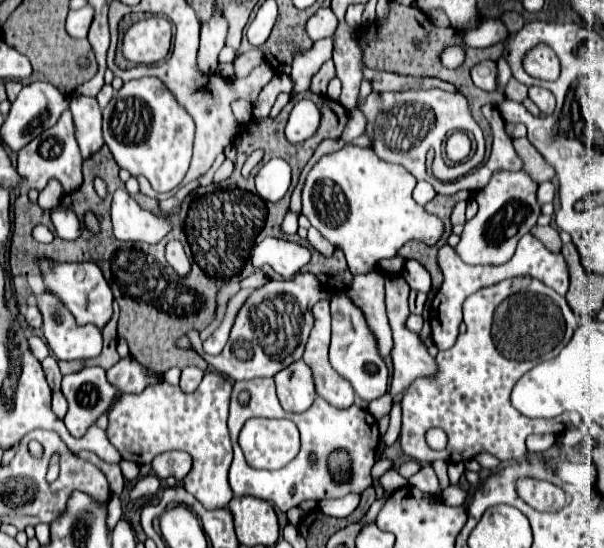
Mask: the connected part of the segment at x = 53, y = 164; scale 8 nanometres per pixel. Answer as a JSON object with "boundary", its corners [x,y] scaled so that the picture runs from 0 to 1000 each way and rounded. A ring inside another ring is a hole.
{"boundary":[[[108,203],[98,214],[91,232],[71,239],[65,250],[58,250],[48,265],[41,265],[28,279],[28,312],[41,323],[38,345],[58,341],[61,349],[68,349],[81,327],[94,323],[101,330],[101,338],[108,341],[108,349],[124,349],[137,334],[134,301],[137,301],[137,290],[131,283],[131,265],[124,257],[124,235],[121,235],[121,217],[118,217],[114,203]]]}

